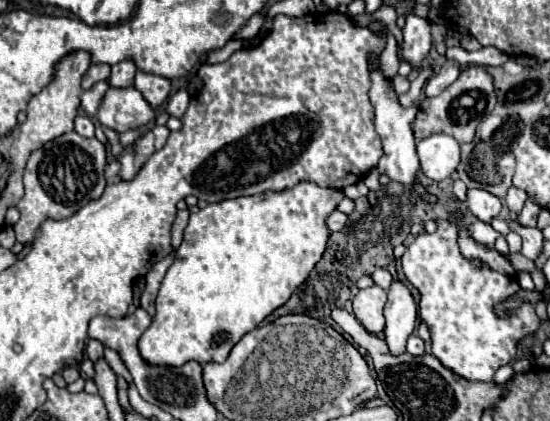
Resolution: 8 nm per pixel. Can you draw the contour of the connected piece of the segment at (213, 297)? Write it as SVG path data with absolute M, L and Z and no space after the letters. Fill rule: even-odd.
M299 183L287 191L265 191L261 195L225 199L221 203L211 203L205 209L191 215L185 229L181 247L177 249L175 261L169 267L159 295L155 299L155 317L149 329L139 339L141 359L149 365L167 365L181 367L187 361L197 363L223 363L231 347L251 329L255 329L267 315L281 307L295 287L299 287L321 259L329 229L325 219L333 213L343 199L343 191L319 187L315 183ZM245 255L245 285L231 287L223 285L231 281L233 267L239 257Z

